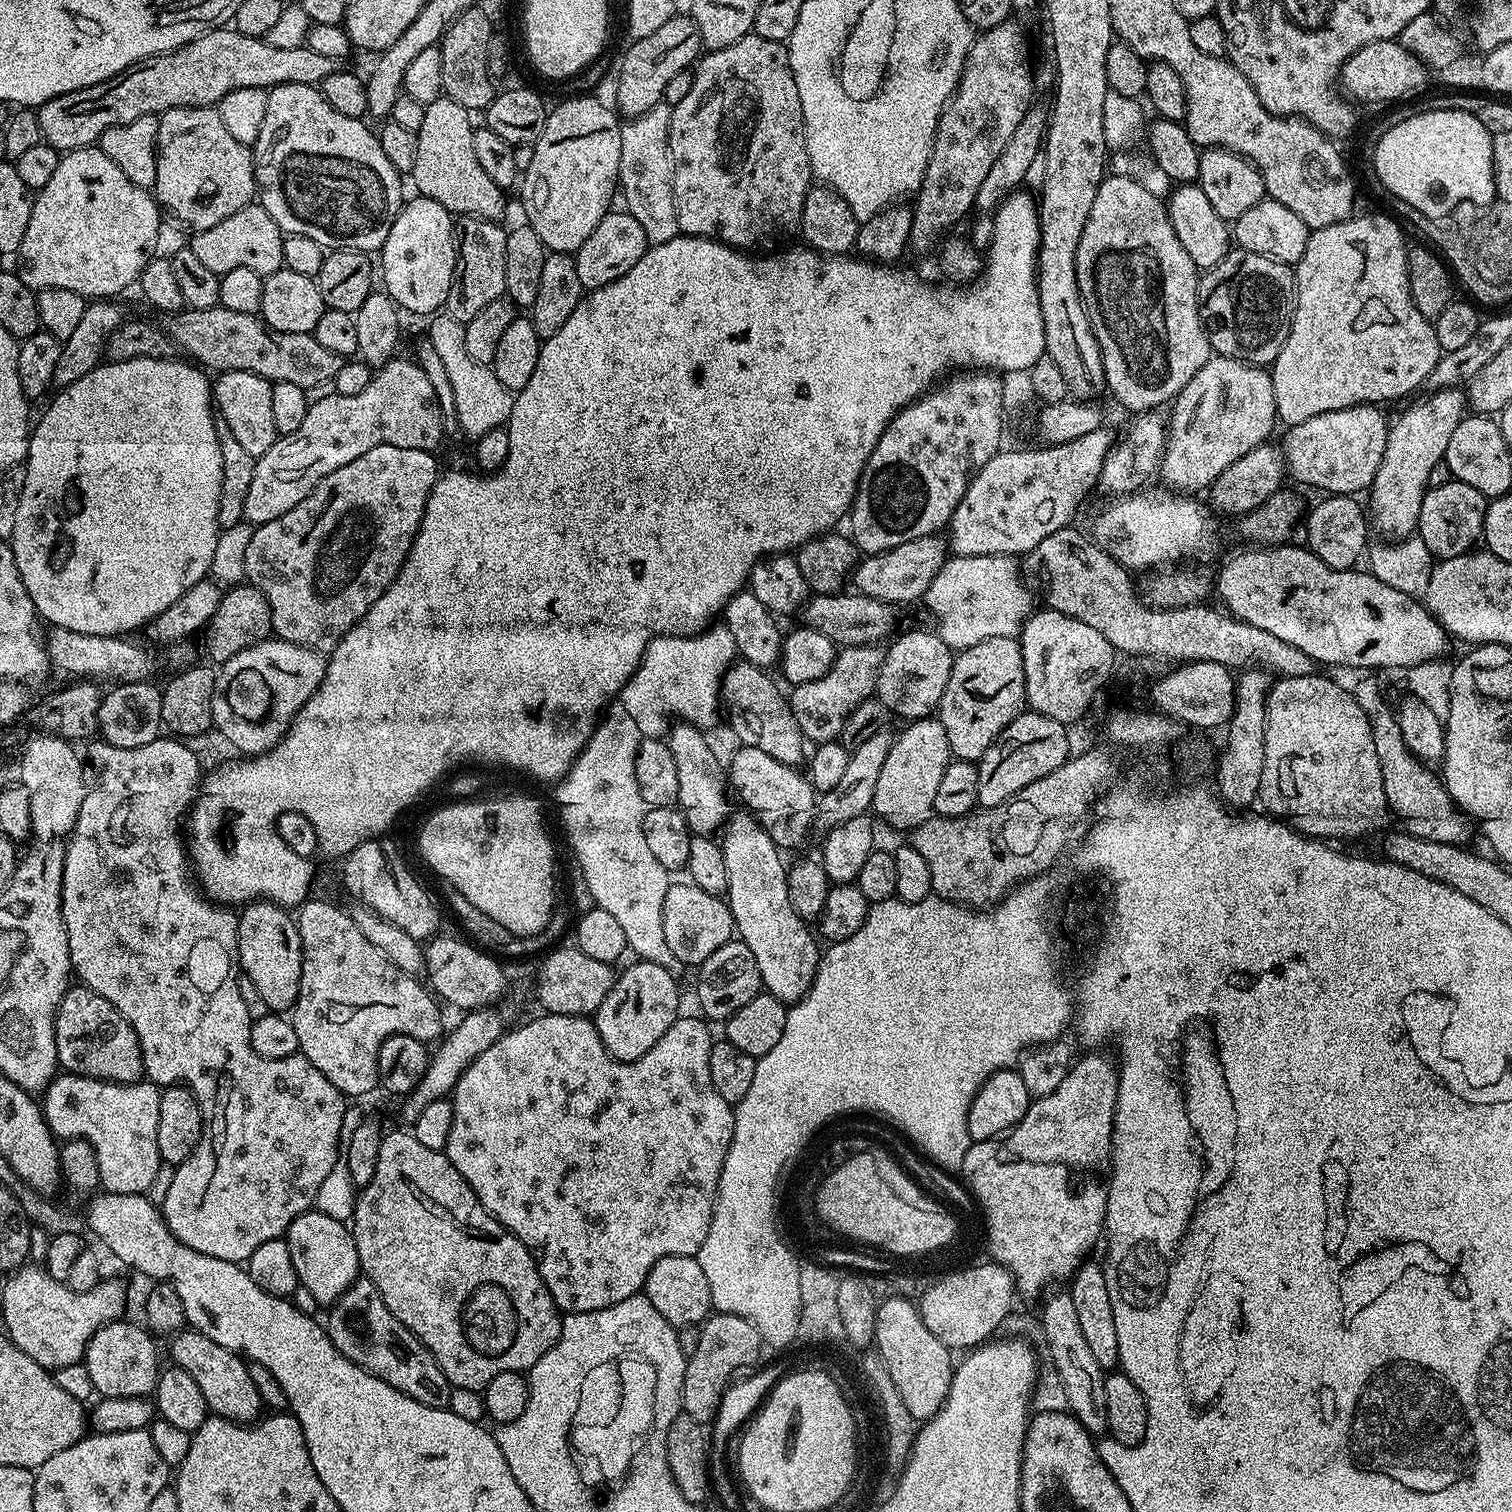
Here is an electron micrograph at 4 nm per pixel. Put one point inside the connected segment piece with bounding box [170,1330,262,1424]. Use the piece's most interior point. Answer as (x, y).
(223, 1377)

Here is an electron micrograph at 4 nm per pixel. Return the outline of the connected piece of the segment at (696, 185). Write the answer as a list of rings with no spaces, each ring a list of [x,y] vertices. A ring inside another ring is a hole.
[[[755,34],[743,36],[734,46],[709,51],[695,65],[692,85],[686,90],[686,98],[672,105],[672,117],[668,127],[668,145],[672,159],[672,185],[674,186],[674,211],[678,213],[678,226],[685,236],[705,236],[710,240],[720,240],[732,248],[741,250],[768,250],[771,244],[784,240],[792,231],[801,227],[802,206],[806,194],[813,187],[814,177],[804,137],[802,118],[802,98],[798,98],[798,86],[790,70],[787,47],[781,41],[762,38]]]

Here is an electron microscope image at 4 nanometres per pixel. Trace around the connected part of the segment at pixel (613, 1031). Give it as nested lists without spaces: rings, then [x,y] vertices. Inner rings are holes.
[[[637,959],[632,963],[636,964],[630,965],[625,972],[621,971],[617,975],[610,994],[606,994],[606,998],[602,998],[602,1006],[598,1006],[598,1010],[594,1013],[594,1023],[598,1034],[602,1038],[606,1050],[615,1060],[630,1061],[642,1058],[642,1054],[646,1054],[646,1050],[650,1050],[650,1046],[654,1046],[654,1042],[658,1042],[658,1038],[662,1038],[662,1034],[666,1034],[666,1030],[670,1030],[670,1026],[682,1012],[680,992],[676,989],[677,977],[662,970],[662,966],[654,966],[654,962]]]

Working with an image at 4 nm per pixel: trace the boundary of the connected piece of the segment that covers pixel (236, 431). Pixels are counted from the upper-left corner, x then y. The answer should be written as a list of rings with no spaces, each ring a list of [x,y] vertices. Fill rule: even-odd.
[[[230,370],[219,373],[212,384],[214,408],[219,419],[230,426],[230,434],[251,456],[259,458],[274,446],[278,433],[274,426],[272,404],[273,381],[246,370]]]

